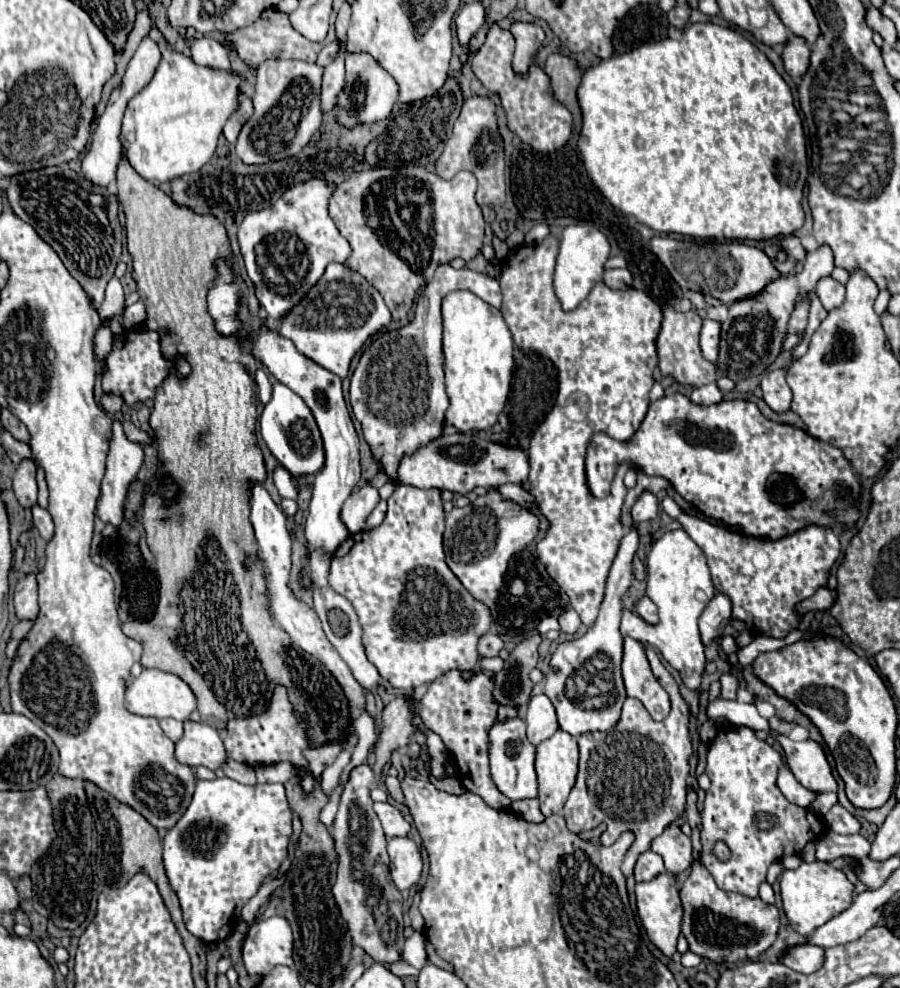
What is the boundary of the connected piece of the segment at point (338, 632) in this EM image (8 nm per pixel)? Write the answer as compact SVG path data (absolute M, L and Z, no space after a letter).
M315 548L315 550L309 552L309 574L311 574L311 582L313 582L313 608L323 622L325 636L337 648L341 658L347 662L353 676L357 678L357 682L361 682L367 690L371 686L385 686L387 692L391 692L391 694L409 696L411 692L393 688L393 686L389 686L389 682L383 682L383 678L379 678L379 672L375 670L375 666L371 666L371 662L367 662L367 656L365 656L365 650L363 650L363 644L361 644L361 626L359 626L357 614L355 614L351 602L331 588L331 584L329 584L329 564L331 564L331 554L325 552L323 548Z

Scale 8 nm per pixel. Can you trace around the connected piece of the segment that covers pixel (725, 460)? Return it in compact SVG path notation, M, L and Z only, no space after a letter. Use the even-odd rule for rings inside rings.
M677 392L651 402L645 420L627 442L613 440L603 432L593 434L585 470L587 486L595 498L609 494L615 470L623 462L631 462L633 468L649 476L667 478L705 516L739 526L743 534L753 538L779 540L811 524L831 526L833 522L843 530L853 530L861 518L861 482L845 454L799 428L767 420L747 400L701 406ZM773 472L791 476L803 500L791 506L773 502L767 494L767 478Z

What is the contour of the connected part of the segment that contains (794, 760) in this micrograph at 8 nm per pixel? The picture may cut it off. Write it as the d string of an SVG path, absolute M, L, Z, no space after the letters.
M777 734L775 740L785 750L787 766L801 786L813 792L835 792L837 790L837 782L833 778L829 760L819 742L813 742L813 740L793 742L783 734Z

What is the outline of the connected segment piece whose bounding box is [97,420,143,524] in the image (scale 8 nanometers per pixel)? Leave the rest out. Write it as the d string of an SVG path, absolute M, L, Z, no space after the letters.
M113 422L111 450L107 456L105 476L101 482L101 502L99 502L99 518L111 524L123 522L123 502L131 480L137 476L143 464L143 450L139 444L133 444L125 438L121 422Z

